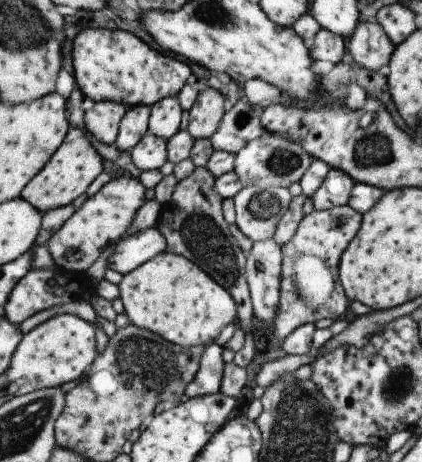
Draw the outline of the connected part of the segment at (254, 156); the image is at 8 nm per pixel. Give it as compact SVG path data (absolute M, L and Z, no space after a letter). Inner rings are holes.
M263 131L261 136L250 140L234 155L233 172L244 187L257 187L269 189L270 187L287 187L298 182L301 175L312 163L312 156L303 150L296 142L280 137L279 135Z

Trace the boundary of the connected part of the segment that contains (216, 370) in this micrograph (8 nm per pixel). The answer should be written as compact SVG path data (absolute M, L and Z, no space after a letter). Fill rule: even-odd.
M215 343L203 349L197 372L193 380L184 388L184 393L189 399L219 392L225 364L221 354L223 354L223 346Z

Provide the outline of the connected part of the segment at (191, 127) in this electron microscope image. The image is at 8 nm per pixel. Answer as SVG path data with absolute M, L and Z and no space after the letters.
M205 85L188 110L186 131L195 139L210 139L224 115L223 99L216 90Z

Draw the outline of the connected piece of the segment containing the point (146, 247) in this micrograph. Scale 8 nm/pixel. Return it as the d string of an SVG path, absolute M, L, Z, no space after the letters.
M155 227L137 231L116 242L106 258L107 268L122 275L127 274L146 260L165 251L165 247L166 240Z

